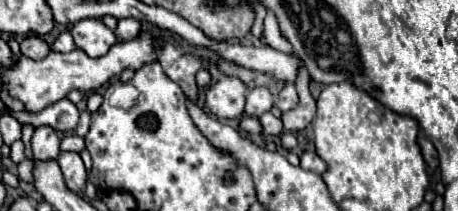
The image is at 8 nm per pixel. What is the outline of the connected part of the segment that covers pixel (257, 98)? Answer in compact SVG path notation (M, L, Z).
M253 88L247 92L247 104L245 104L245 114L249 116L261 116L263 112L271 110L273 106L273 96L265 88Z

